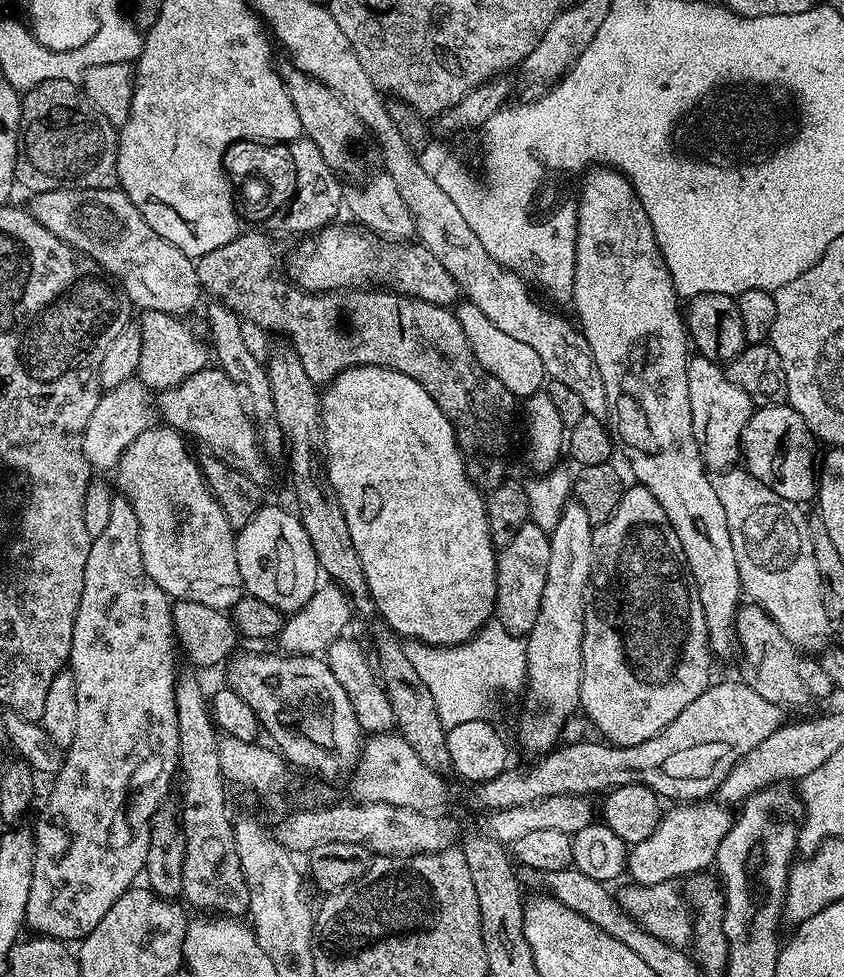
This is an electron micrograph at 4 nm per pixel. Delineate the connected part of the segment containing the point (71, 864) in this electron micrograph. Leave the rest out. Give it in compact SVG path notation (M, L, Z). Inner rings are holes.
M122 494L114 498L114 510L108 519L106 530L102 534L93 536L90 546L90 558L86 558L86 574L82 586L82 602L78 606L78 614L74 622L72 645L68 655L68 664L74 678L74 694L78 702L78 731L74 733L74 742L66 749L60 772L51 781L52 793L40 812L40 817L34 823L36 838L36 865L34 866L34 879L30 882L30 902L26 902L25 925L33 933L41 936L52 936L55 940L65 942L79 942L106 918L106 910L122 898L129 888L141 879L146 854L150 850L150 830L152 820L165 803L164 795L168 792L168 783L178 772L180 762L180 743L178 742L178 710L176 709L176 656L178 657L178 641L172 627L172 604L158 582L146 574L146 566L142 564L142 546L138 535L138 514L134 514L134 506Z

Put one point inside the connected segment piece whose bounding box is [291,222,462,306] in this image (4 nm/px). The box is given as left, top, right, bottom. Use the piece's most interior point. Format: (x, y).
(342, 257)

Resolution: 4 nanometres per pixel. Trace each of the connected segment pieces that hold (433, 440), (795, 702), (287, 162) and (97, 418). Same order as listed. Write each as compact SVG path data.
M367 364L346 369L323 389L320 397L320 421L324 431L324 465L330 474L330 486L334 486L338 502L342 502L342 514L346 514L346 526L350 526L350 538L354 538L354 550L358 550L358 558L366 574L368 595L376 602L379 619L402 638L422 644L434 644L438 648L450 648L453 644L464 644L471 640L493 619L496 611L498 548L492 543L485 497L480 489L473 486L472 477L468 475L468 465L456 444L456 431L450 418L446 418L446 414L438 410L438 402L434 402L434 398L430 398L430 394L426 394L426 390L422 390L422 386L414 382L414 378L393 368Z
M741 607L736 618L735 630L738 637L738 652L744 655L743 683L762 694L762 698L766 698L768 702L779 704L785 710L800 708L804 703L809 703L810 697L806 694L802 678L798 675L798 650L761 608Z
M234 142L224 155L224 175L232 181L232 187L238 193L239 215L248 220L267 222L288 203L296 189L296 167L292 150L284 142Z
M136 378L107 389L101 395L83 432L83 456L94 470L113 469L119 463L126 446L155 425L156 412L150 396L149 389Z

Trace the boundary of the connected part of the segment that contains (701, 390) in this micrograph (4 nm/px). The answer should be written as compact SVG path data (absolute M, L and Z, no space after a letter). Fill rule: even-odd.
M696 354L689 359L686 370L686 390L690 390L690 414L694 438L700 447L700 457L712 470L735 468L742 460L742 434L750 422L754 405L750 394L734 386L726 378L724 368L715 360ZM716 468L716 469L715 469Z

